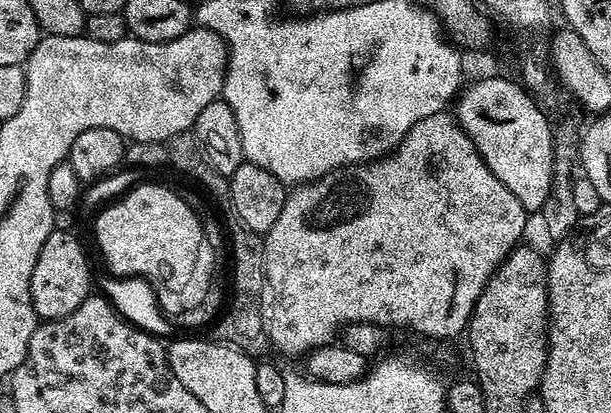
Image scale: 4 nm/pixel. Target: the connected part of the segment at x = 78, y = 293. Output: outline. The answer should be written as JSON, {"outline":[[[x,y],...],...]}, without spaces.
{"outline":[[[52,230],[49,238],[45,238],[41,254],[37,254],[37,266],[33,266],[31,304],[40,321],[60,320],[73,314],[73,310],[77,310],[93,292],[91,268],[87,265],[87,252],[82,242],[71,232],[59,231]]]}

